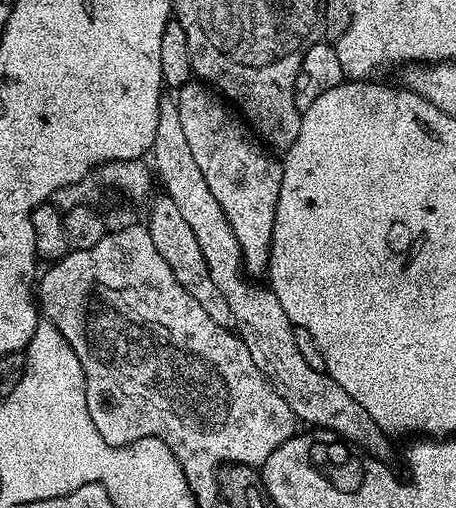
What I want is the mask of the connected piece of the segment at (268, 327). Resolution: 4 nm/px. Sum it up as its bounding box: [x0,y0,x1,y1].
[150,93,389,459]

